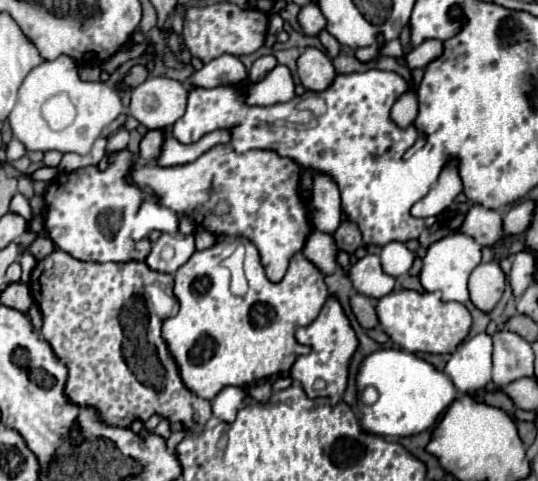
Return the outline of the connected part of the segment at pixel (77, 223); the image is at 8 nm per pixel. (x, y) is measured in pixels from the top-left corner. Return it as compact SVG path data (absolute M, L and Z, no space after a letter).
M123 148L109 154L109 166L105 170L87 166L71 174L59 174L49 182L45 192L45 230L57 248L77 260L93 262L127 262L147 258L151 240L143 238L135 242L129 226L135 218L135 210L139 210L139 202L145 198L143 190L131 182L133 166L133 154Z

